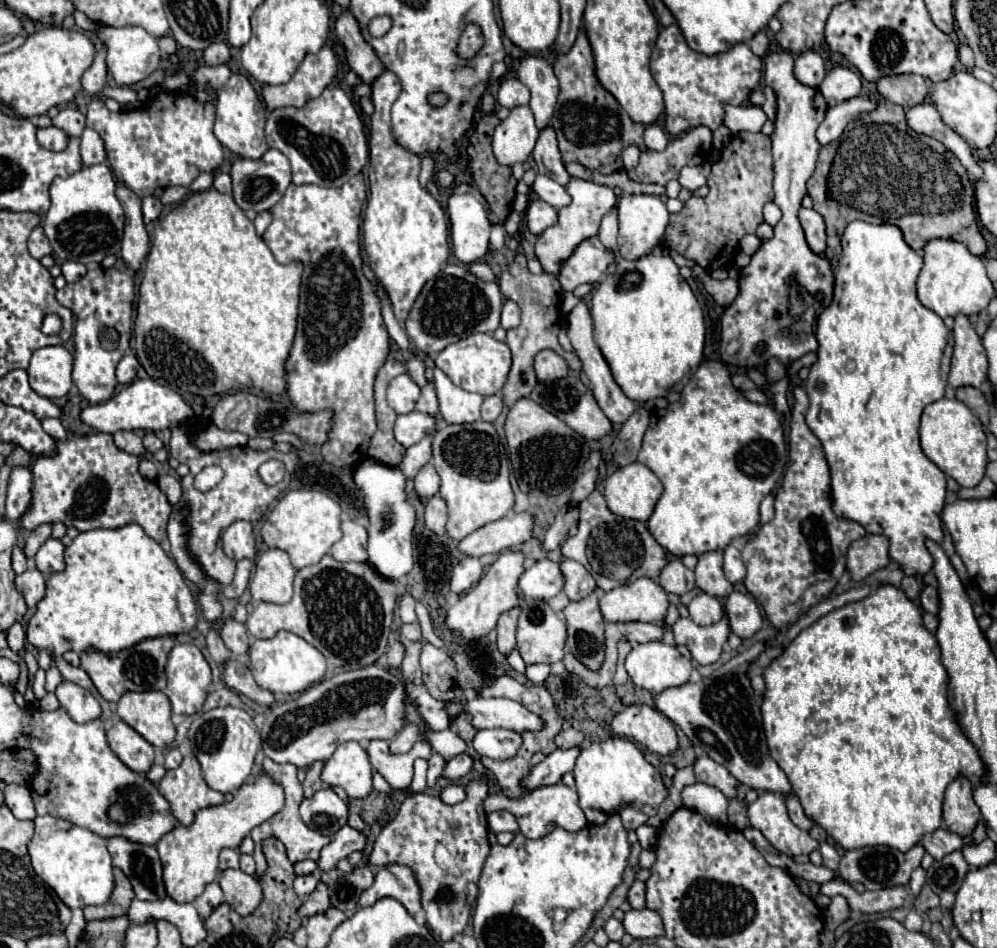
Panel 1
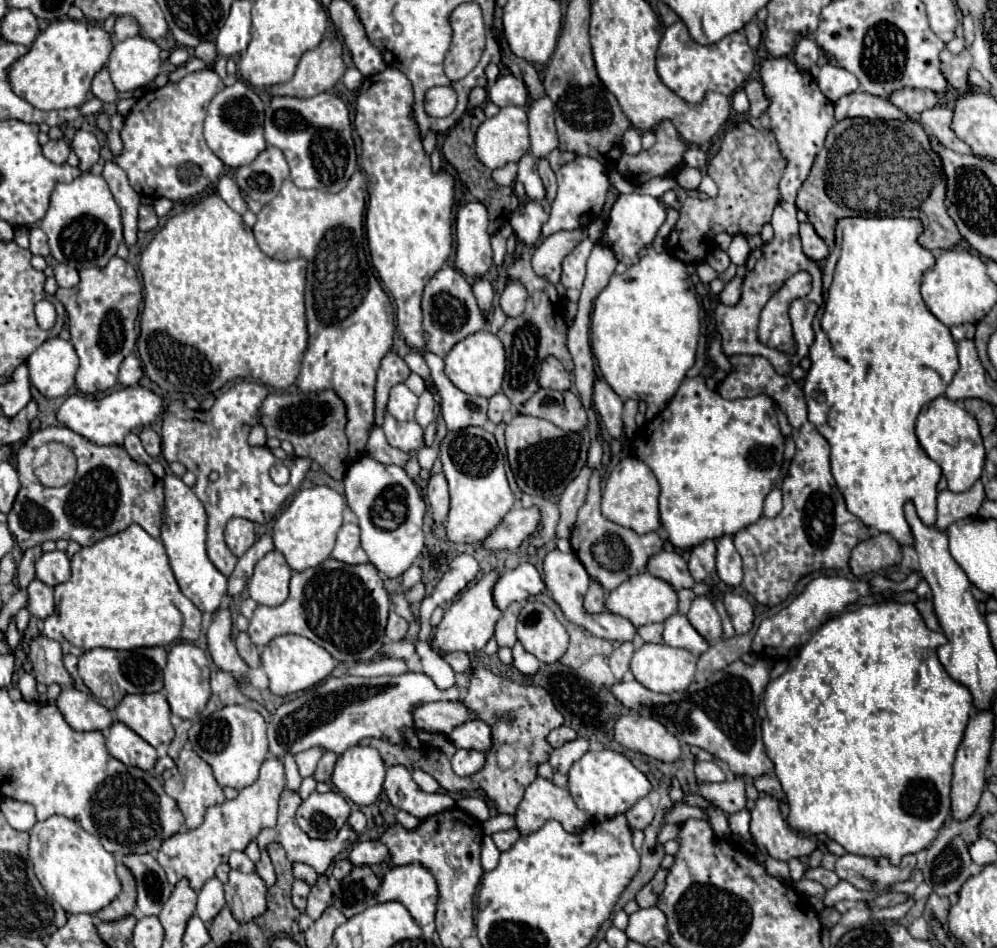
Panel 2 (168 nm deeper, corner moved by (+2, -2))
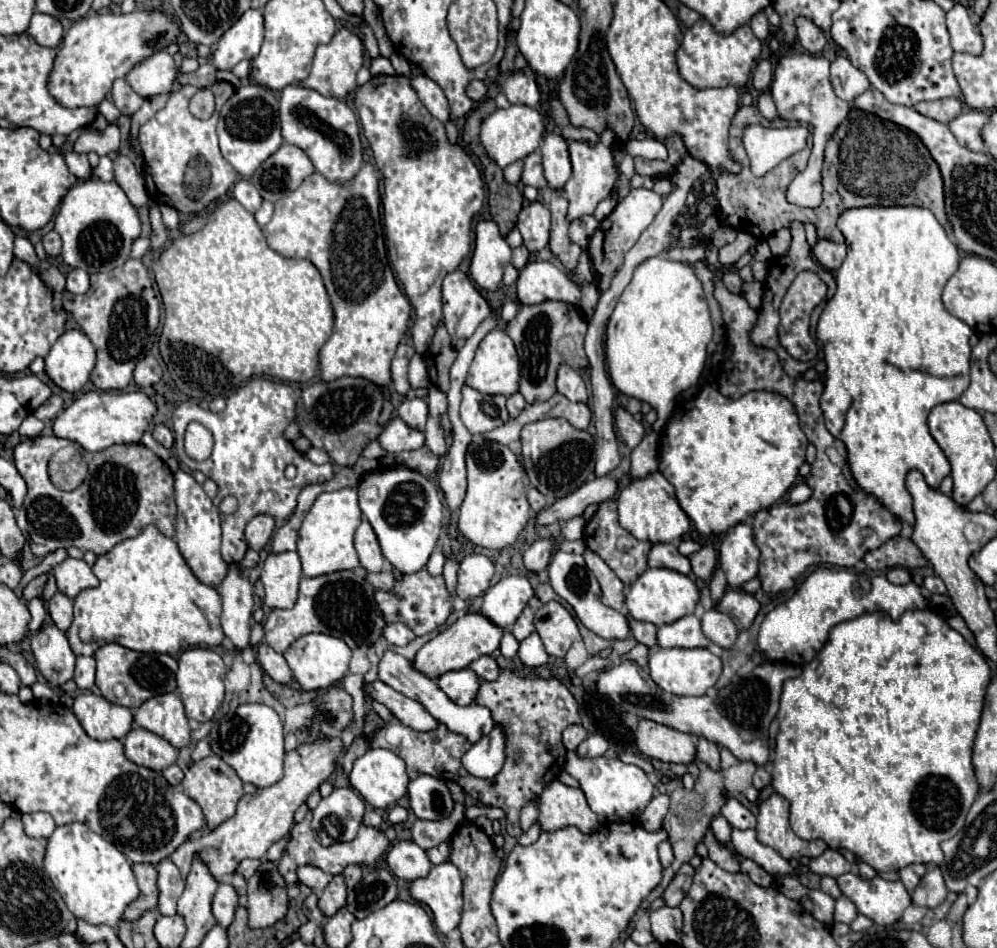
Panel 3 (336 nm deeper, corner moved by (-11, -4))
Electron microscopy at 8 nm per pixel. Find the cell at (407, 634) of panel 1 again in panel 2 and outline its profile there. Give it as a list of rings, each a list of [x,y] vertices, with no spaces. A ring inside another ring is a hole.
[[[390,609],[390,619],[388,619],[388,625],[386,625],[386,635],[392,639],[392,641],[402,641],[408,633],[408,621],[404,621],[394,609]]]

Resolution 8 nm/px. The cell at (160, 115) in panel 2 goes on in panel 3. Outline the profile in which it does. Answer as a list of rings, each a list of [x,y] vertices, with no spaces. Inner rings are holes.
[[[217,81],[211,85],[211,91],[215,95],[215,113],[211,119],[201,121],[189,113],[187,105],[189,99],[197,93],[197,87],[185,85],[181,91],[173,93],[165,109],[157,111],[157,115],[151,117],[139,131],[145,159],[143,177],[149,197],[155,203],[169,205],[185,215],[203,211],[211,201],[223,197],[237,181],[237,171],[223,159],[215,135],[219,111],[223,103],[235,93],[235,87],[227,81]]]

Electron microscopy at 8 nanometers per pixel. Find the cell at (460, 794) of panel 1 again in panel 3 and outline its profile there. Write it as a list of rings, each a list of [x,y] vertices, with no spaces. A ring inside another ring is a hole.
[[[553,781],[541,793],[539,825],[543,827],[543,831],[557,831],[571,825],[579,831],[593,833],[599,827],[599,817],[589,809],[581,789]]]

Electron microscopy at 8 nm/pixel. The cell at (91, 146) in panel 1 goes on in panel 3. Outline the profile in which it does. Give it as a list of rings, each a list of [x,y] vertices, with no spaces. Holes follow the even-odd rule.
[[[107,125],[105,131],[85,131],[77,137],[73,143],[75,153],[91,153],[107,155],[111,151],[119,151],[121,145],[121,133],[117,125]]]

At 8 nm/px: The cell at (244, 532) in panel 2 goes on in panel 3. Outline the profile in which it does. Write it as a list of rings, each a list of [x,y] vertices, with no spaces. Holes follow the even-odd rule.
[[[257,515],[257,517],[253,517],[247,523],[247,527],[245,527],[247,545],[251,549],[255,549],[255,551],[261,551],[269,543],[275,527],[277,527],[277,523],[275,523],[275,519],[271,515]]]

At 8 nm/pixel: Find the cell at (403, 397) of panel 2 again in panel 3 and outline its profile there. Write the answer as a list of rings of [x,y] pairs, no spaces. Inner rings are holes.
[[[405,399],[399,409],[397,409],[397,415],[411,427],[411,429],[417,429],[417,431],[423,431],[425,429],[425,421],[427,421],[427,415],[429,415],[429,409],[427,409],[427,403],[423,399]]]

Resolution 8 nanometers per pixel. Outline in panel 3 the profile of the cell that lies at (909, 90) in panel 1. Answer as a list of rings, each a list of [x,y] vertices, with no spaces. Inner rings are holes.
[[[939,99],[939,101],[923,101],[923,103],[917,103],[915,109],[925,115],[925,117],[931,117],[939,123],[949,123],[953,121],[959,113],[961,113],[961,101],[959,99]]]

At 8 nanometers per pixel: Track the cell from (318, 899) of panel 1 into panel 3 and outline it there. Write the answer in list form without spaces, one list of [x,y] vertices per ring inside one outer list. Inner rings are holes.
[[[335,875],[333,881],[323,889],[321,897],[319,897],[319,909],[331,917],[335,915],[343,905],[345,905],[345,881],[343,875]]]

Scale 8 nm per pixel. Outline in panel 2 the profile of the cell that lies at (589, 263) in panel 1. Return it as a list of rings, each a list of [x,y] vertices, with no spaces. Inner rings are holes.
[[[576,229],[572,233],[560,231],[554,233],[552,237],[546,237],[534,251],[532,255],[532,269],[538,277],[550,281],[550,283],[560,283],[562,277],[562,261],[568,253],[576,249],[576,245],[586,239],[584,229]]]

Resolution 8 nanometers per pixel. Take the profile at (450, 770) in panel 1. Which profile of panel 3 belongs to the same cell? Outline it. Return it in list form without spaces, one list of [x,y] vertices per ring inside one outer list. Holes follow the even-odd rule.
[[[495,725],[493,731],[481,737],[471,749],[463,755],[463,767],[475,777],[495,777],[505,761],[505,733],[501,725]]]

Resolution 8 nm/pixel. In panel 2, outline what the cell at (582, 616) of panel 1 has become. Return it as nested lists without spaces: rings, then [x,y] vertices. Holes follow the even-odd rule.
[[[592,581],[586,597],[584,597],[584,609],[588,613],[602,613],[604,611],[604,591],[598,583]]]

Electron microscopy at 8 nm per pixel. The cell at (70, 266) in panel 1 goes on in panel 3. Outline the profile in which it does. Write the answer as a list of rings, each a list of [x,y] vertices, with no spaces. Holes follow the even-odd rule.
[[[71,269],[71,273],[67,275],[67,291],[75,293],[75,295],[83,295],[85,291],[89,291],[89,275],[83,269]]]

